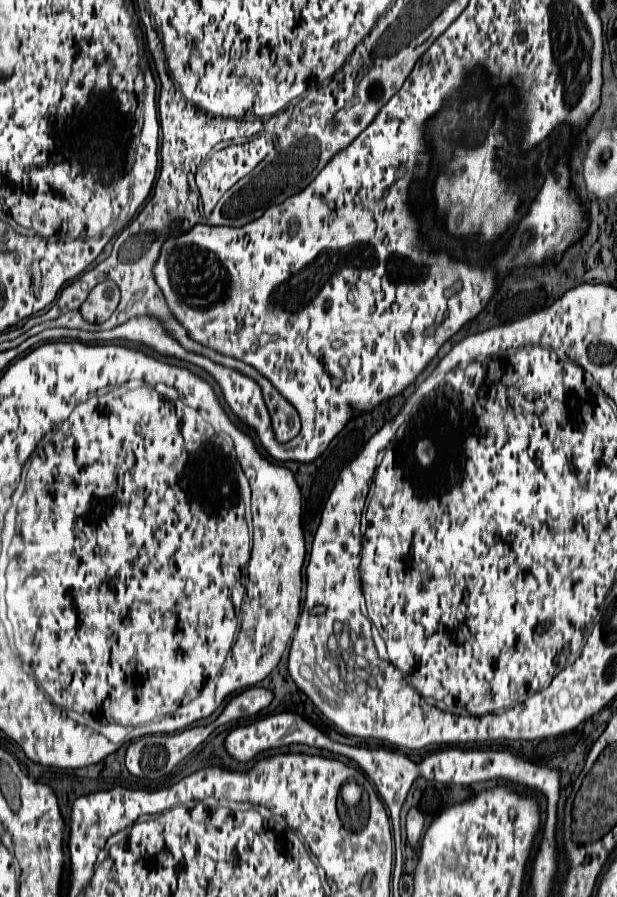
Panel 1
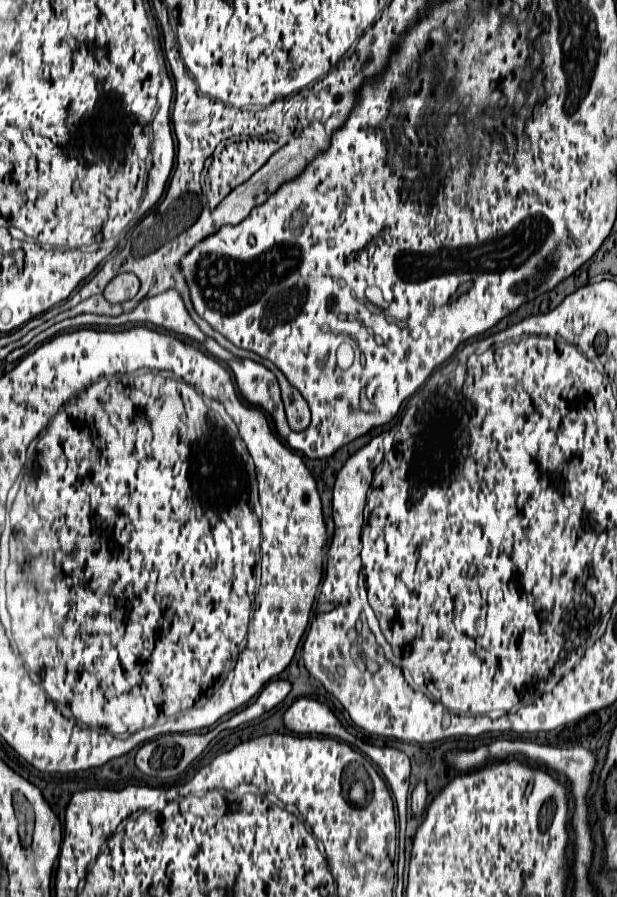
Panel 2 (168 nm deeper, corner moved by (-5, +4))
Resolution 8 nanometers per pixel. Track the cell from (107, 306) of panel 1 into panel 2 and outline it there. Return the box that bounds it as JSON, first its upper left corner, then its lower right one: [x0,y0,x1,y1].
[105,273,139,303]

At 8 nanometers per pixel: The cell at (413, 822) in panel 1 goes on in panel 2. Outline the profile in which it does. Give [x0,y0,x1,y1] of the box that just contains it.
[411,783,427,817]

